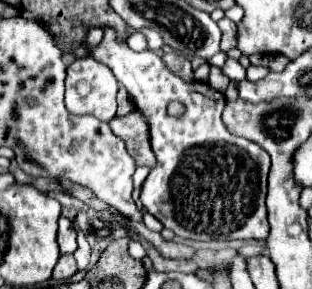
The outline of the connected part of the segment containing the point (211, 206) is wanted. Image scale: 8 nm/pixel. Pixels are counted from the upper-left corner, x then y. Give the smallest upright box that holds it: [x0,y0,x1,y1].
[90,26,270,240]

